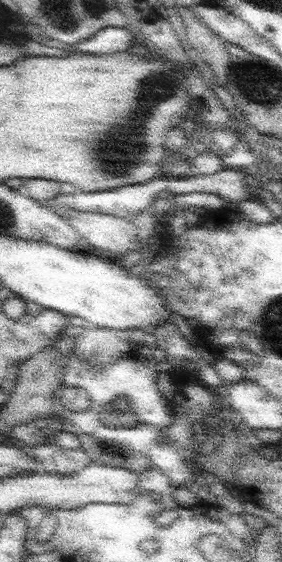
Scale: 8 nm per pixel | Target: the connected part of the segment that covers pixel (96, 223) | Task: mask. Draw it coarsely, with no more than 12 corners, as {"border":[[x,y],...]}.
{"border":[[69,209],[66,218],[94,249],[142,251],[129,218]]}

